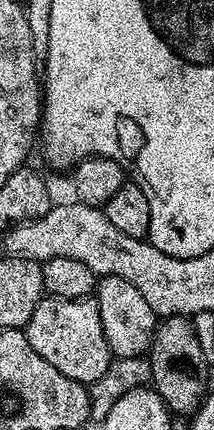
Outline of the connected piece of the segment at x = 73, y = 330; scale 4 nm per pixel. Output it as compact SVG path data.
M45 297L34 309L26 328L28 343L58 373L66 373L79 383L90 385L106 373L114 356L106 345L106 333L102 333L102 317L98 313L95 298L53 299Z

